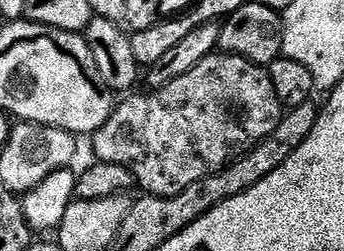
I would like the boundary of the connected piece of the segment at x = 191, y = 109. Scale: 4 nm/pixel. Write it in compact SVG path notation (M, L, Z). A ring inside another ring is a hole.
M215 52L213 55L203 59L200 63L196 63L196 67L192 67L192 71L184 71L184 75L180 75L178 79L172 79L172 83L168 83L164 87L153 91L145 91L139 97L135 95L127 96L125 99L113 106L110 118L92 135L94 141L94 157L104 163L116 163L116 167L124 167L134 176L137 188L143 194L152 197L171 197L172 195L180 195L180 191L184 191L184 187L192 187L192 183L196 183L196 179L204 179L208 175L218 173L225 165L231 161L243 157L244 154L250 152L258 146L261 141L266 140L272 135L272 131L276 131L276 127L282 122L282 114L284 112L280 99L276 99L276 87L272 87L270 74L263 66L252 63L243 57L237 57L231 53Z

